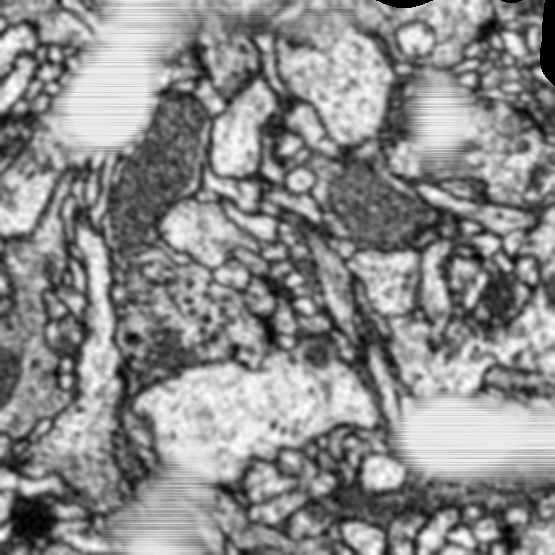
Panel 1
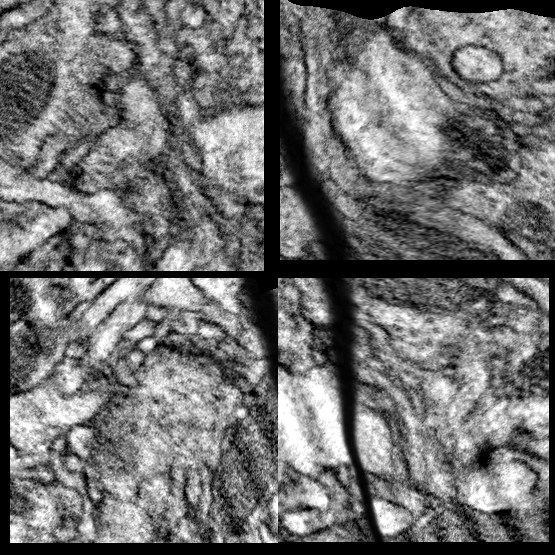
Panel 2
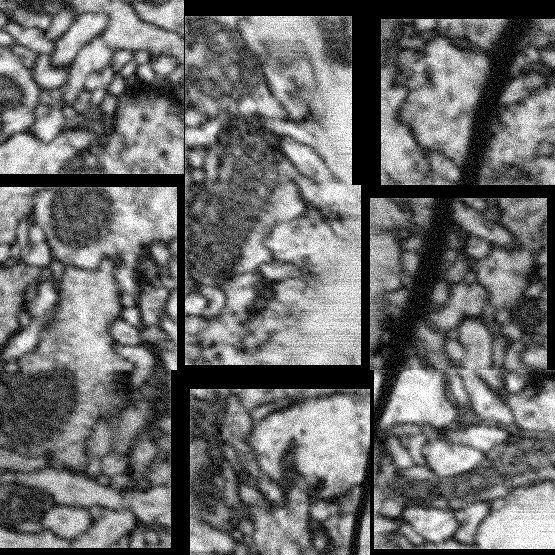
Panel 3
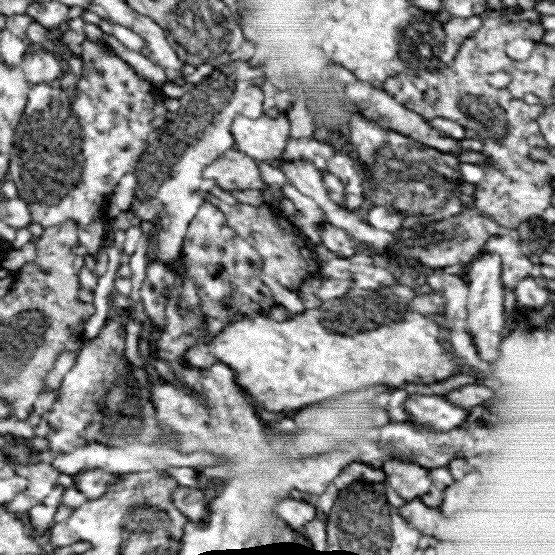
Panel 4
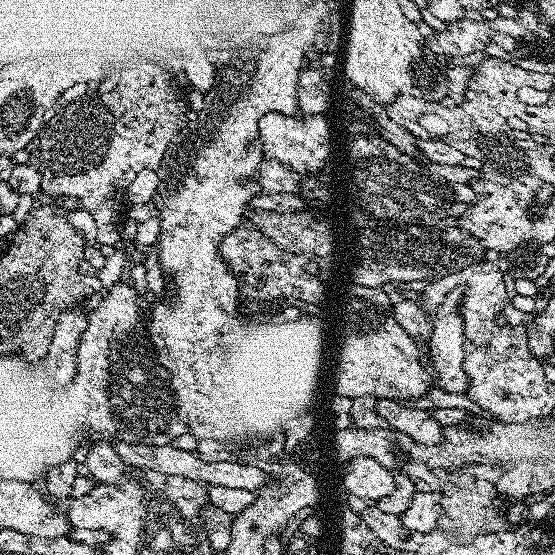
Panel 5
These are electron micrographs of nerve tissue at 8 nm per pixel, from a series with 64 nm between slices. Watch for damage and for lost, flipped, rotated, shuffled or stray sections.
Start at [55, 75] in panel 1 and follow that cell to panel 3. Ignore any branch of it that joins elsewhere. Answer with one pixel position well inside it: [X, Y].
[100, 80]

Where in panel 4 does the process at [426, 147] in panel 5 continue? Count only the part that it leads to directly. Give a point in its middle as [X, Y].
[448, 128]

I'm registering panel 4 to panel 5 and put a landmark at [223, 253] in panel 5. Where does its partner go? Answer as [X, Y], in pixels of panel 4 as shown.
[188, 244]

